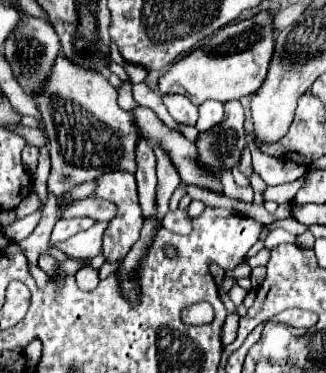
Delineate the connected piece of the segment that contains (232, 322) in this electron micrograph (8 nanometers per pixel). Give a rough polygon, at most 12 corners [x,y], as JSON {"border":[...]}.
{"border":[[237,312],[227,316],[221,342],[227,346],[235,340],[239,318]]}

